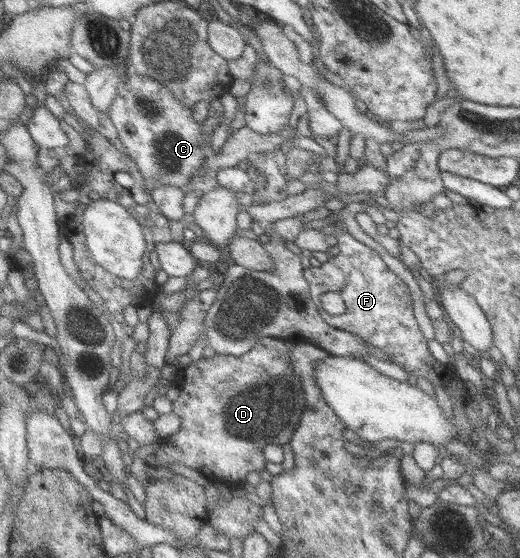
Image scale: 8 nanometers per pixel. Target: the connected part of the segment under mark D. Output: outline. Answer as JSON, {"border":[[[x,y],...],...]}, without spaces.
{"border":[[[264,337],[242,356],[216,354],[214,358],[203,358],[180,369],[177,385],[181,394],[173,403],[173,412],[180,416],[179,430],[163,438],[162,448],[157,454],[158,460],[167,463],[180,462],[188,468],[198,470],[204,475],[227,481],[234,487],[245,482],[248,472],[261,473],[266,464],[263,449],[270,444],[284,445],[298,427],[300,416],[304,412],[304,391],[301,379],[294,373],[291,364],[292,343],[281,339]]]}

